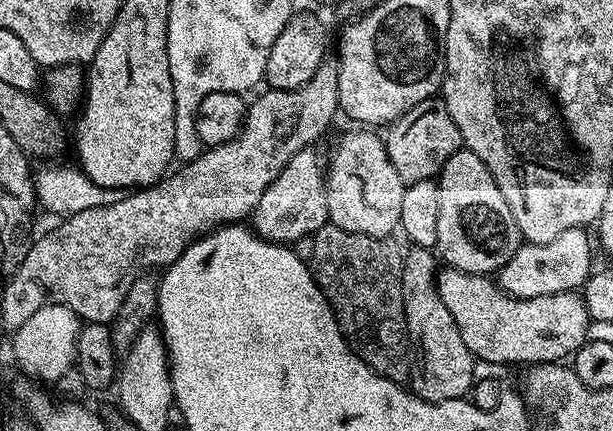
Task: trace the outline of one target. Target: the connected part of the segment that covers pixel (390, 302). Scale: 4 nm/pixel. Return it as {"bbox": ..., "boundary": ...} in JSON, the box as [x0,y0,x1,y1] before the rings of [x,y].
{"bbox":[308,224,412,384],"boundary":[[[329,224],[321,226],[316,233],[312,236],[314,240],[314,247],[312,248],[312,256],[308,263],[310,267],[310,273],[314,275],[316,284],[322,289],[323,296],[328,300],[328,304],[334,310],[336,320],[340,324],[342,329],[342,335],[346,338],[346,342],[358,355],[360,360],[364,360],[364,364],[368,364],[372,370],[378,373],[380,376],[384,376],[388,380],[399,384],[409,383],[410,372],[412,369],[412,363],[406,359],[406,346],[408,350],[408,331],[406,328],[406,313],[404,312],[404,296],[402,295],[402,260],[404,257],[403,247],[398,247],[394,243],[393,237],[388,238],[373,238],[372,236],[364,236],[363,234],[357,234],[356,232],[344,232],[344,228],[339,226],[331,226]]]}

